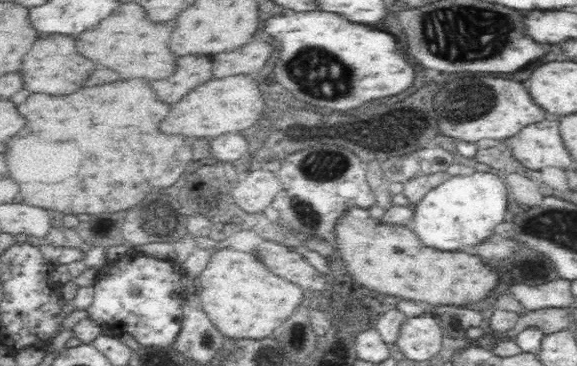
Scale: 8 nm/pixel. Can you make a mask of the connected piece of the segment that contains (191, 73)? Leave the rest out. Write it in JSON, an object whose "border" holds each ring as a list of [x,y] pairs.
{"border":[[[184,56],[178,58],[176,70],[166,80],[150,82],[158,102],[174,104],[190,90],[212,79],[212,63],[208,56]]]}

